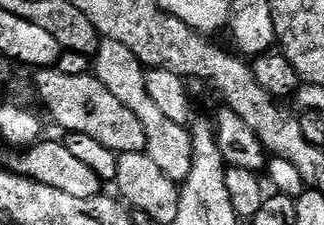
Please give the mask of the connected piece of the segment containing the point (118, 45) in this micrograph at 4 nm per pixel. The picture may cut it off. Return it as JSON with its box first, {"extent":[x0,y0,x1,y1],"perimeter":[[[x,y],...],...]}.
{"extent":[92,38,193,183],"perimeter":[[[103,38],[99,49],[93,56],[92,71],[106,89],[109,89],[110,93],[113,93],[114,97],[122,102],[122,105],[126,105],[142,121],[142,127],[146,132],[146,154],[151,157],[151,160],[177,183],[188,179],[193,157],[192,134],[187,128],[171,121],[170,117],[163,113],[162,109],[150,98],[145,79],[147,70],[134,56],[134,53],[121,42]]]}

